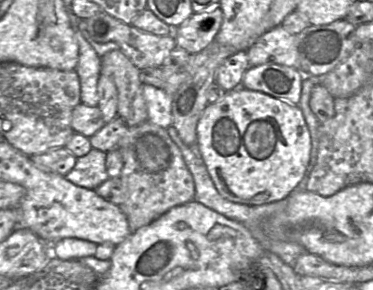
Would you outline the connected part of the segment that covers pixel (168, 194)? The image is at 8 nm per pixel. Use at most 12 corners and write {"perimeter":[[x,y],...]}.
{"perimeter":[[117,116],[89,139],[122,154],[131,232],[194,200],[167,129]]}

